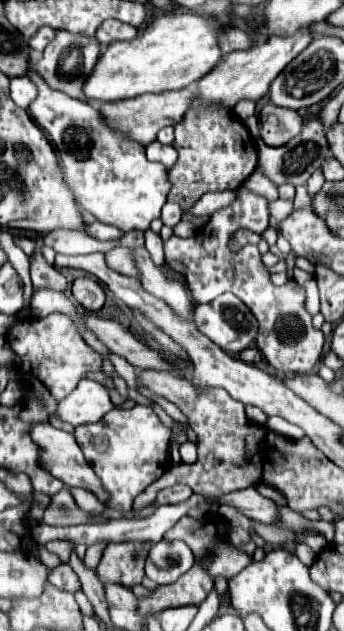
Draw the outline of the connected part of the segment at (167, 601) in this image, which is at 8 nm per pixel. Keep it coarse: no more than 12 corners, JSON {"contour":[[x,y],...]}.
{"contour":[[200,562],[138,598],[138,614],[200,604],[214,580]]}

